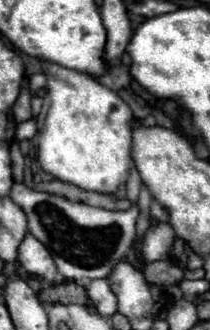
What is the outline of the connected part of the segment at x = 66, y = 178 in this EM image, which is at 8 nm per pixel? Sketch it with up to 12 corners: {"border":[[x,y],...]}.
{"border":[[41,62],[43,172],[87,192],[129,180],[129,106]]}

